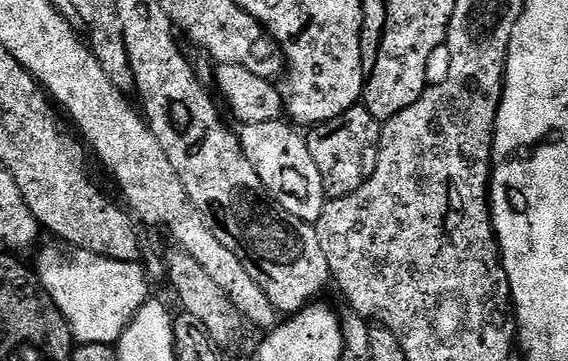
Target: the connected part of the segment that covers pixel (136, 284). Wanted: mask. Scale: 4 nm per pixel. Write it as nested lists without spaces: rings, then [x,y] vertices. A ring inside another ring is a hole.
[[[59,248],[38,249],[37,271],[45,290],[57,302],[61,314],[71,324],[71,333],[79,344],[110,344],[131,324],[136,310],[147,303],[149,277],[144,265],[130,260],[115,260],[99,256],[96,252],[64,250]]]

